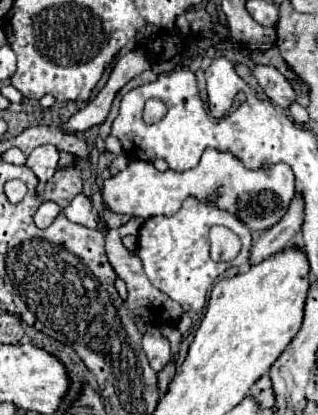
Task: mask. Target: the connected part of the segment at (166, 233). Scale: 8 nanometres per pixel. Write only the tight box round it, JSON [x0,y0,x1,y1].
[137,197,251,311]

